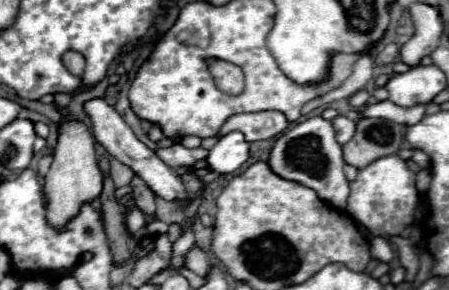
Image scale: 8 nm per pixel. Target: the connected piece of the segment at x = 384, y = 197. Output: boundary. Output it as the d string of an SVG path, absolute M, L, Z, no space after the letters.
M387 155L357 173L357 179L349 183L351 195L347 201L347 213L363 225L371 235L391 239L403 233L405 227L415 223L415 209L419 207L419 191L415 187L415 173L407 167L407 161L399 155Z

